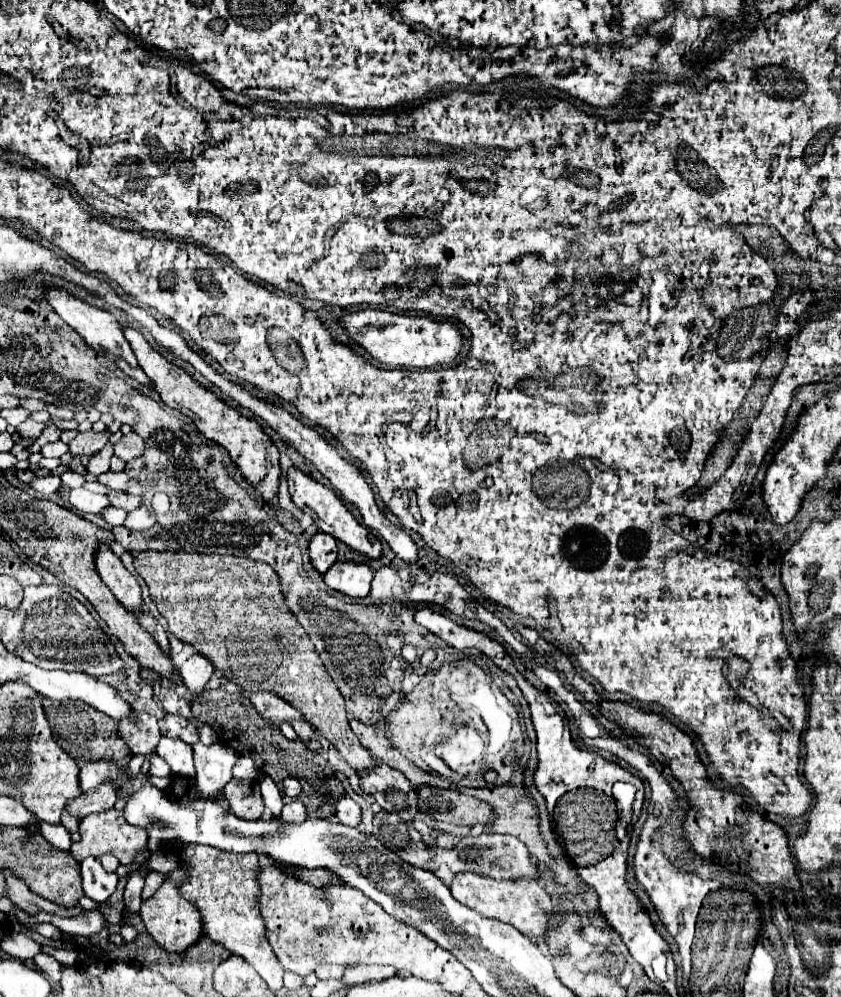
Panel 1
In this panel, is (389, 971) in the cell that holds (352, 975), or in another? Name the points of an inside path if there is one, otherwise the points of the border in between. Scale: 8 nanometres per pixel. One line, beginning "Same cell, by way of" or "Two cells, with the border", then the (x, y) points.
Same cell, by way of (370, 972)

